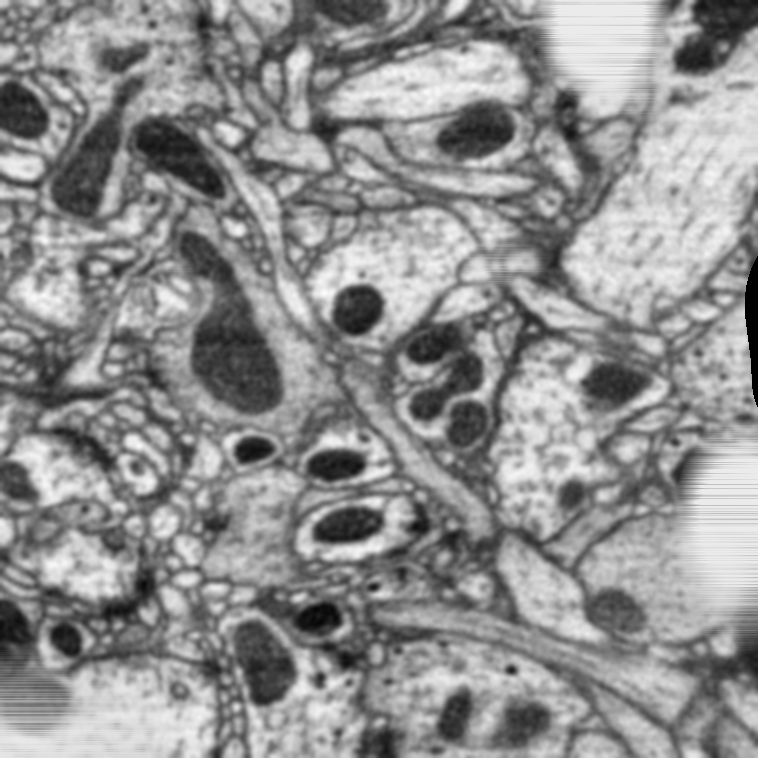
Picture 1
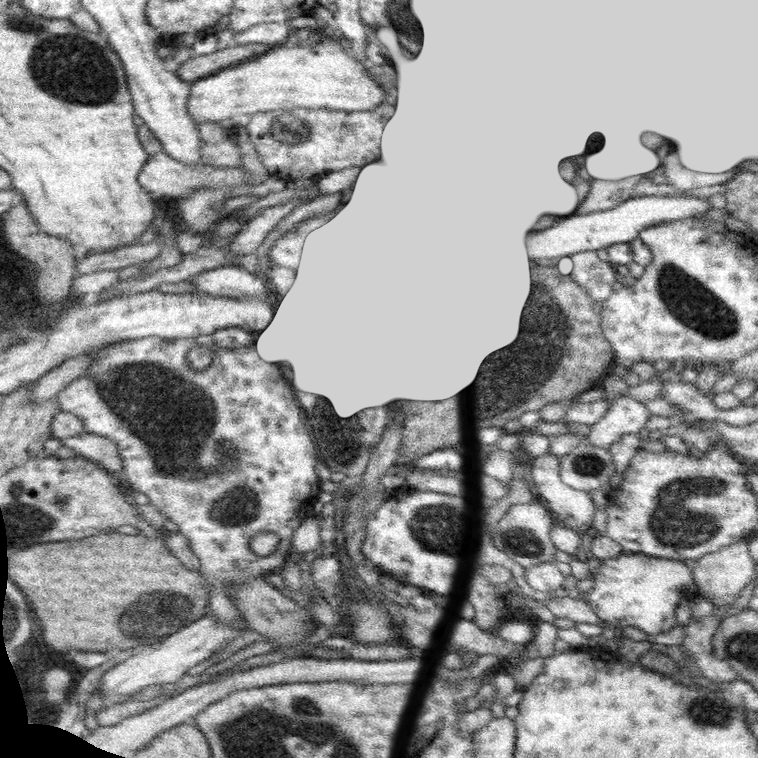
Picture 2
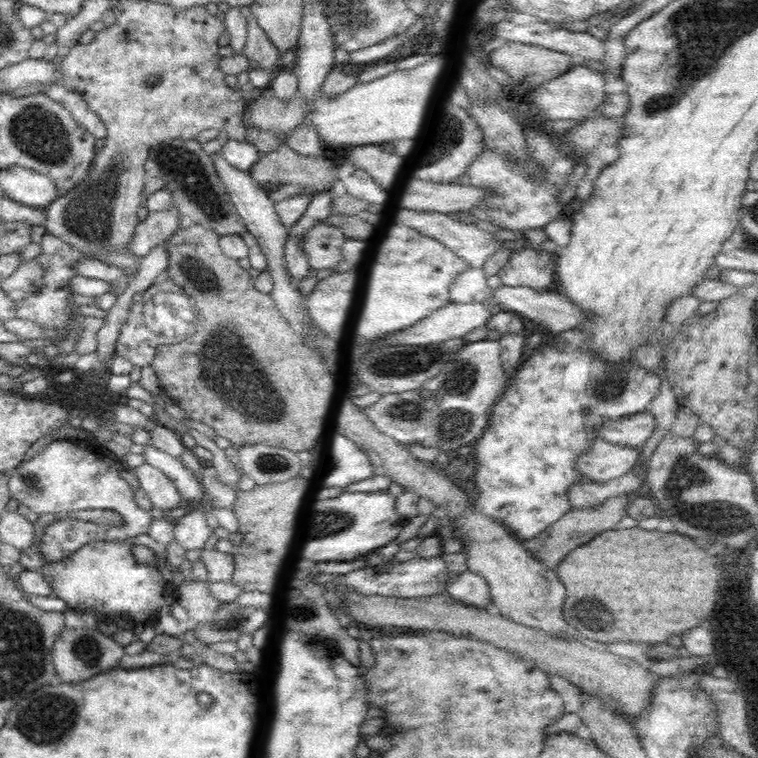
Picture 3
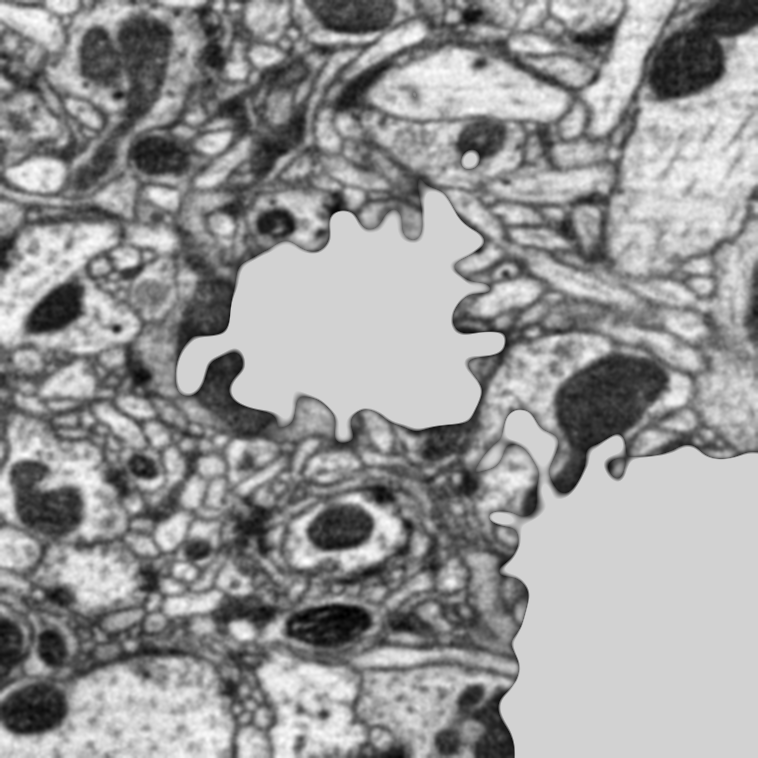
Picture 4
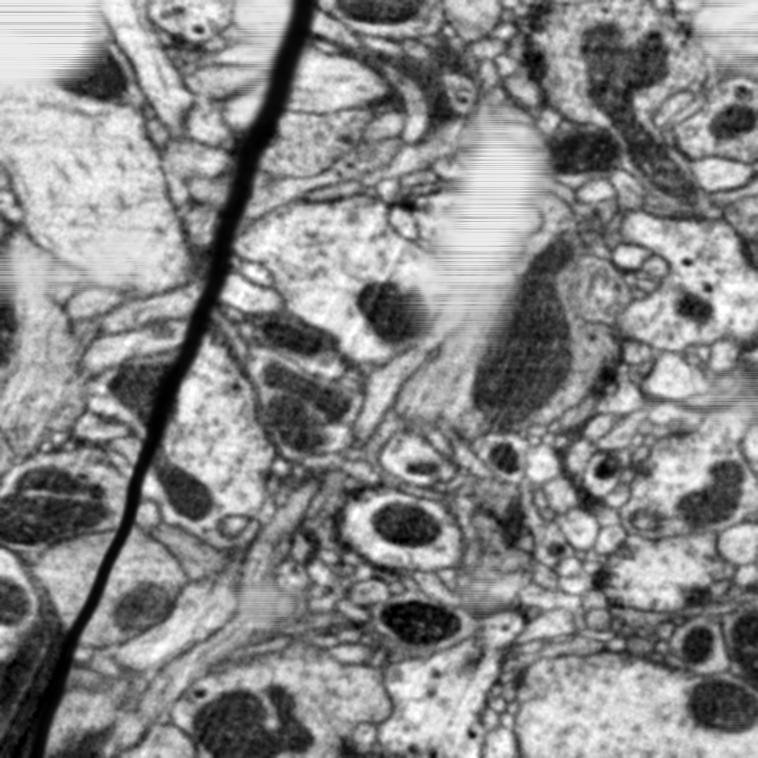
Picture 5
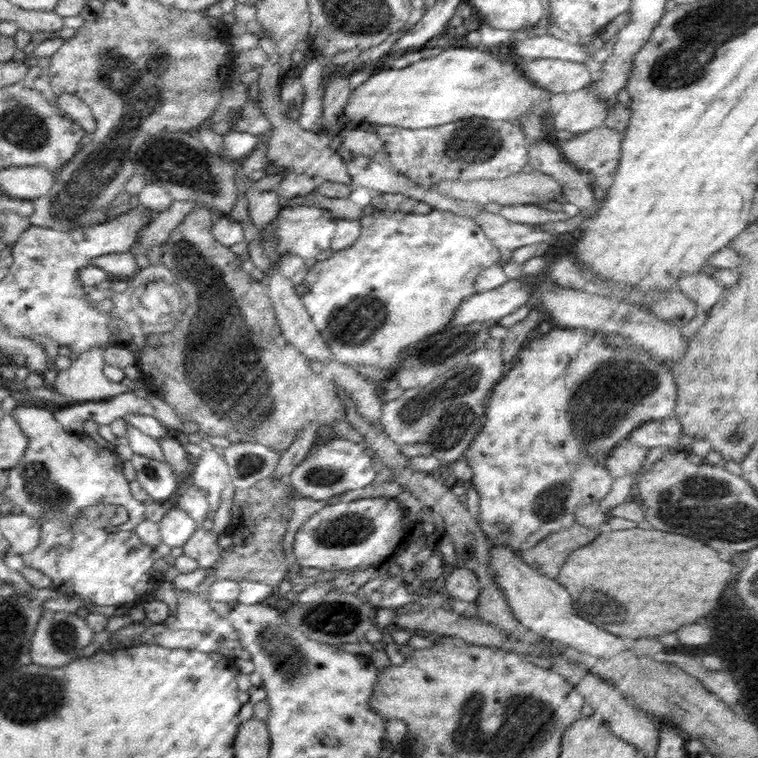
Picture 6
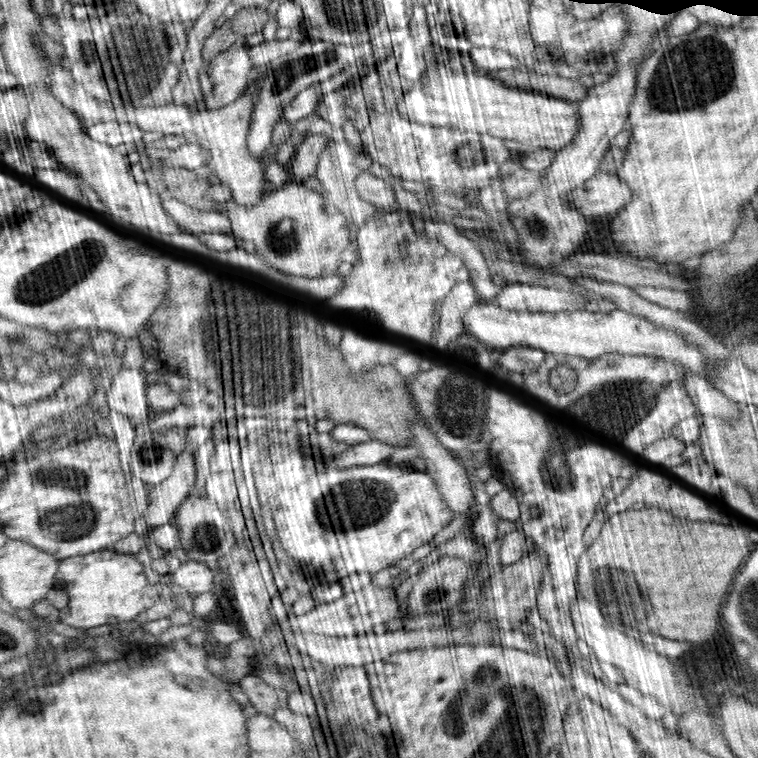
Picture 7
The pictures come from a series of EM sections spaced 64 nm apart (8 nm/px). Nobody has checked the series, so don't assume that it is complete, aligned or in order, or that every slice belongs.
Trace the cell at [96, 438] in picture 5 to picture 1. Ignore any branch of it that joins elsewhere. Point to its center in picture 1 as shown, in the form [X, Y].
[651, 422]

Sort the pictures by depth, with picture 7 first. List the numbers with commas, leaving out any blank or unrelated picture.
7, 2, 4, 5, 6, 1, 3

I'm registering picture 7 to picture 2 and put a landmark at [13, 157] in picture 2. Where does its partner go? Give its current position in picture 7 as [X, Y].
[754, 168]

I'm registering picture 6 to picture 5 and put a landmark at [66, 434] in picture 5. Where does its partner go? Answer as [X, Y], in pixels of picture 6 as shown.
[694, 444]

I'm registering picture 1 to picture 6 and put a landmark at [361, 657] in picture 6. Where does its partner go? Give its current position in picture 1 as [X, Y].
[340, 659]

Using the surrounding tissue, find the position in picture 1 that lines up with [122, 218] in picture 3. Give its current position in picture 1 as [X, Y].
[113, 196]

